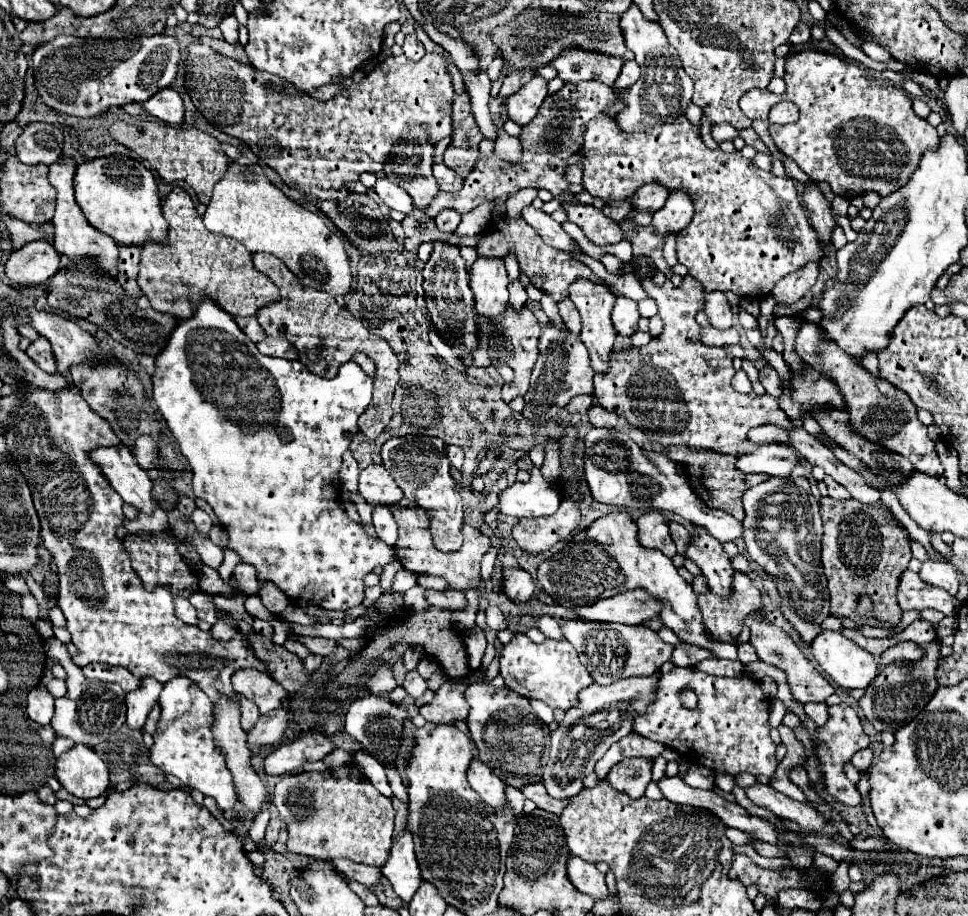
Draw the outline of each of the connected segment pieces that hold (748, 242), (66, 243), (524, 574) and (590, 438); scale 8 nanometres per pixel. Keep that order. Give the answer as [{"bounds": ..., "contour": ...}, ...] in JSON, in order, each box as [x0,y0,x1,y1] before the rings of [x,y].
[{"bounds":[582,115,824,297],"contour":[[[600,115],[586,127],[582,151],[586,155],[582,179],[584,189],[592,197],[604,199],[604,203],[628,199],[638,187],[652,181],[666,185],[670,191],[684,189],[690,193],[696,211],[686,231],[678,235],[676,253],[678,261],[688,267],[688,275],[700,281],[706,291],[734,291],[736,295],[764,297],[782,277],[802,269],[810,261],[820,263],[824,257],[818,235],[804,215],[804,207],[798,201],[792,179],[776,177],[758,169],[752,159],[742,157],[740,151],[734,155],[726,155],[724,151],[710,151],[684,115],[674,123],[654,125],[640,133],[624,133],[612,117]]]},{"bounds":[48,157,118,275],"contour":[[[62,157],[62,159],[58,159],[58,163],[52,163],[50,171],[48,171],[48,179],[56,187],[56,197],[58,197],[56,199],[56,213],[52,219],[52,223],[54,223],[54,247],[60,255],[68,257],[70,263],[76,263],[82,259],[94,259],[98,271],[116,275],[118,273],[116,243],[108,235],[102,235],[102,231],[94,231],[94,227],[90,227],[90,223],[86,223],[86,217],[82,215],[82,211],[78,211],[78,203],[74,199],[74,189],[72,189],[74,169],[76,169],[76,159],[74,157]]]},{"bounds":[502,567,536,603],"contour":[[[506,567],[502,573],[502,579],[504,579],[502,591],[508,595],[508,599],[512,599],[516,603],[532,599],[536,585],[534,585],[528,571],[524,571],[520,567]]]},{"bounds":[584,429,742,543],"contour":[[[590,429],[584,437],[586,457],[586,481],[596,501],[630,507],[630,509],[658,509],[676,513],[696,525],[702,525],[714,535],[720,543],[738,541],[742,537],[742,523],[732,515],[726,515],[720,509],[706,507],[698,495],[692,491],[684,473],[680,473],[680,465],[668,459],[664,453],[646,451],[638,447],[628,435],[614,429]]]}]

